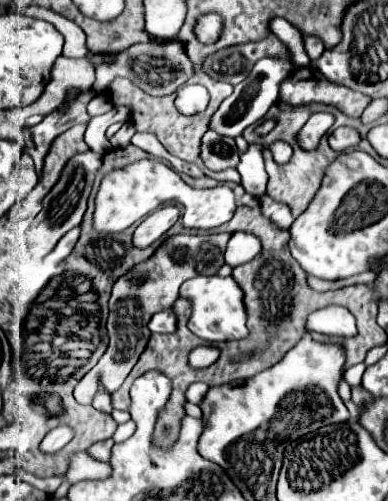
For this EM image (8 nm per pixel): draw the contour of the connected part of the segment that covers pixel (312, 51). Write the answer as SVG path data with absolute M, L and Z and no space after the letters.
M305 37L305 49L307 49L307 55L313 59L319 59L319 55L323 53L323 45L317 37Z

